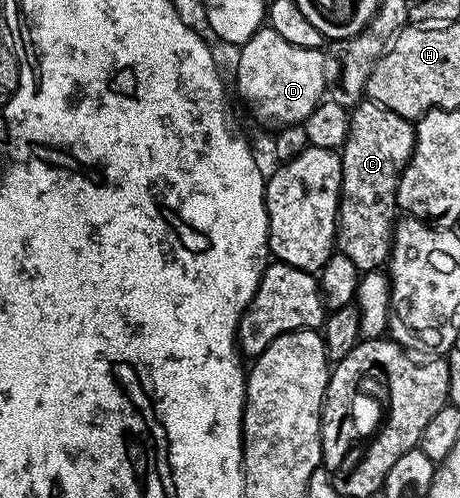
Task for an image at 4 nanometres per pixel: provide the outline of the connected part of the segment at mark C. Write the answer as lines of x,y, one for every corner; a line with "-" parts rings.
364,99
359,105
354,106
354,108
350,110
348,139
343,143
340,152
342,155
342,194
338,197
337,252
348,255
348,259
352,259
352,263
356,263
356,267
360,271
365,271
367,269
382,269
392,257
392,242
396,237
396,229
394,233
394,213
397,214
399,212
398,180
402,178
402,172
406,170
406,164
410,162
410,156
414,154
414,125
408,119
396,115
396,111
388,111
388,107
384,107
375,101

